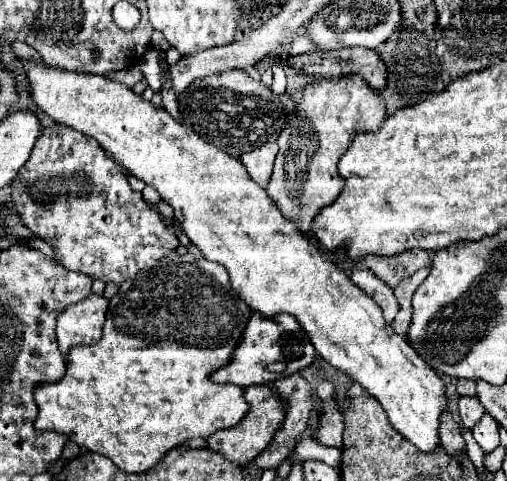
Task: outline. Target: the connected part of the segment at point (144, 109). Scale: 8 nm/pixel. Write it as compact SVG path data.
M23 57L19 61L25 69L33 103L57 123L97 139L99 145L131 175L141 179L145 185L155 187L161 199L173 207L175 219L183 225L189 241L203 253L207 261L215 261L227 269L231 287L253 311L259 311L265 317L279 313L293 315L307 331L317 353L335 369L345 371L381 403L395 431L427 453L441 445L439 425L441 415L449 405L441 377L421 357L417 357L403 335L397 335L391 325L383 321L379 305L357 285L353 285L349 275L337 263L325 259L319 253L319 247L279 213L277 205L267 197L267 191L249 177L241 161L207 143L191 127L175 121L163 107L155 107L151 101L141 99L141 95L119 81L111 81L93 73L55 69Z

